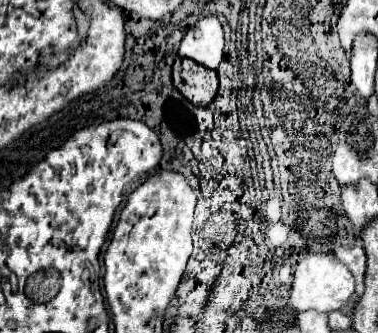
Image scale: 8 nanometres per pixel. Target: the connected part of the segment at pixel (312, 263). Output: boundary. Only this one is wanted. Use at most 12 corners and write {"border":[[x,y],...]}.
{"border":[[309,254],[295,268],[293,310],[343,310],[355,294],[347,266]]}

